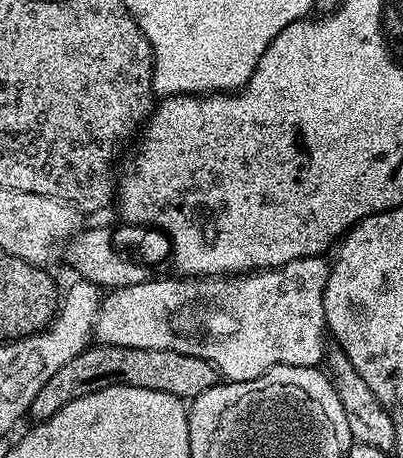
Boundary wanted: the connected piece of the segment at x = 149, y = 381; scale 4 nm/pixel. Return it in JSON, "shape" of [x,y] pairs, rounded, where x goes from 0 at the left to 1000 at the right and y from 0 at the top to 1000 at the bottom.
{"shape":[[[223,753],[186,786],[156,795],[107,847],[97,847],[87,873],[77,873],[69,910],[84,924],[112,921],[156,882],[176,882],[176,873],[196,873],[196,865],[216,865],[226,856],[246,856],[246,847],[278,843],[323,843],[325,847],[375,847],[385,856],[414,856],[452,873],[476,873],[491,860],[514,856],[514,847],[541,841],[538,803],[514,786],[494,786],[494,777],[464,777],[432,764],[395,760],[305,760],[303,755]]]}

